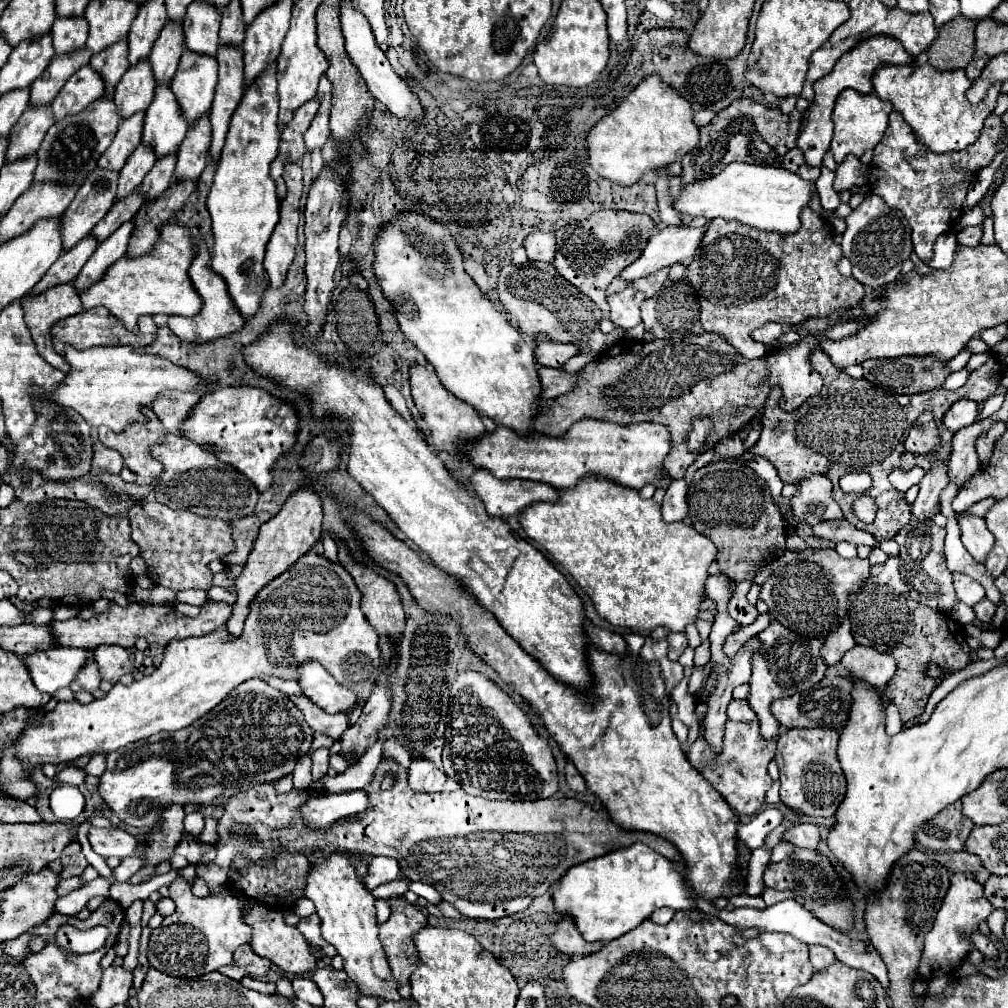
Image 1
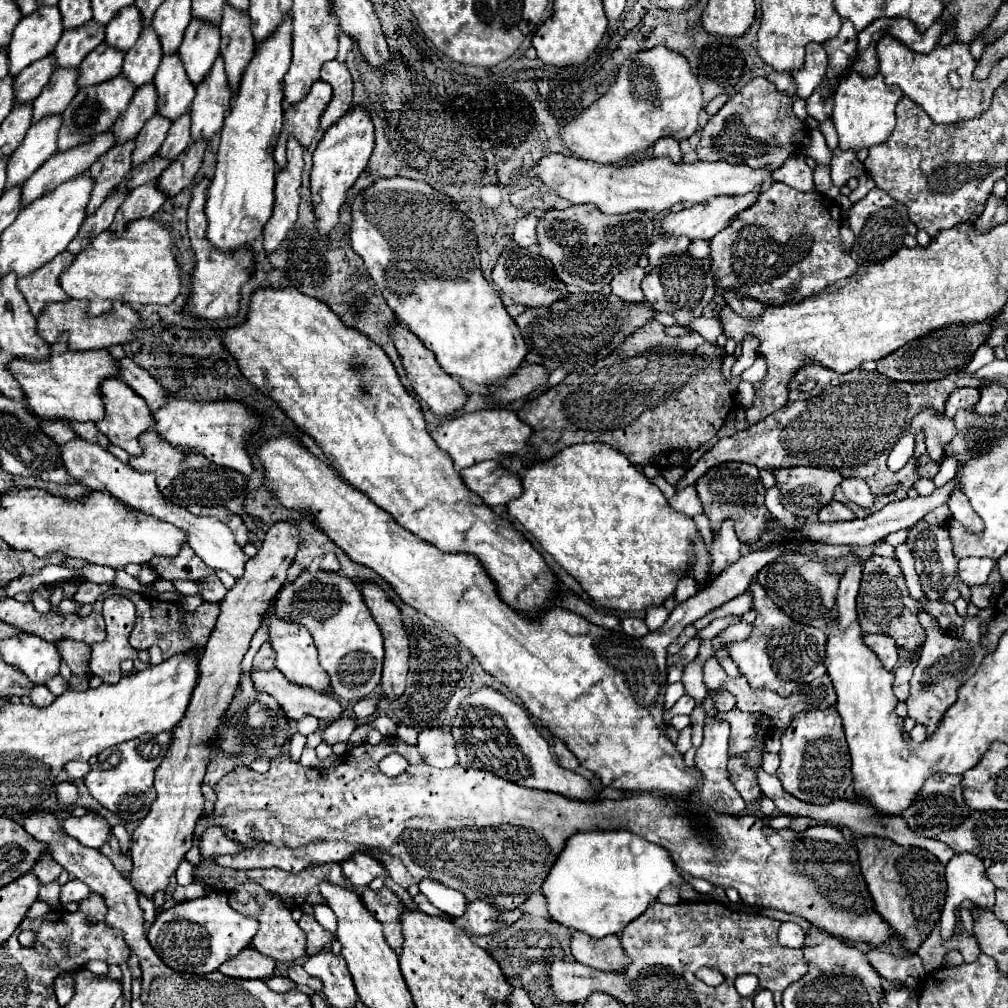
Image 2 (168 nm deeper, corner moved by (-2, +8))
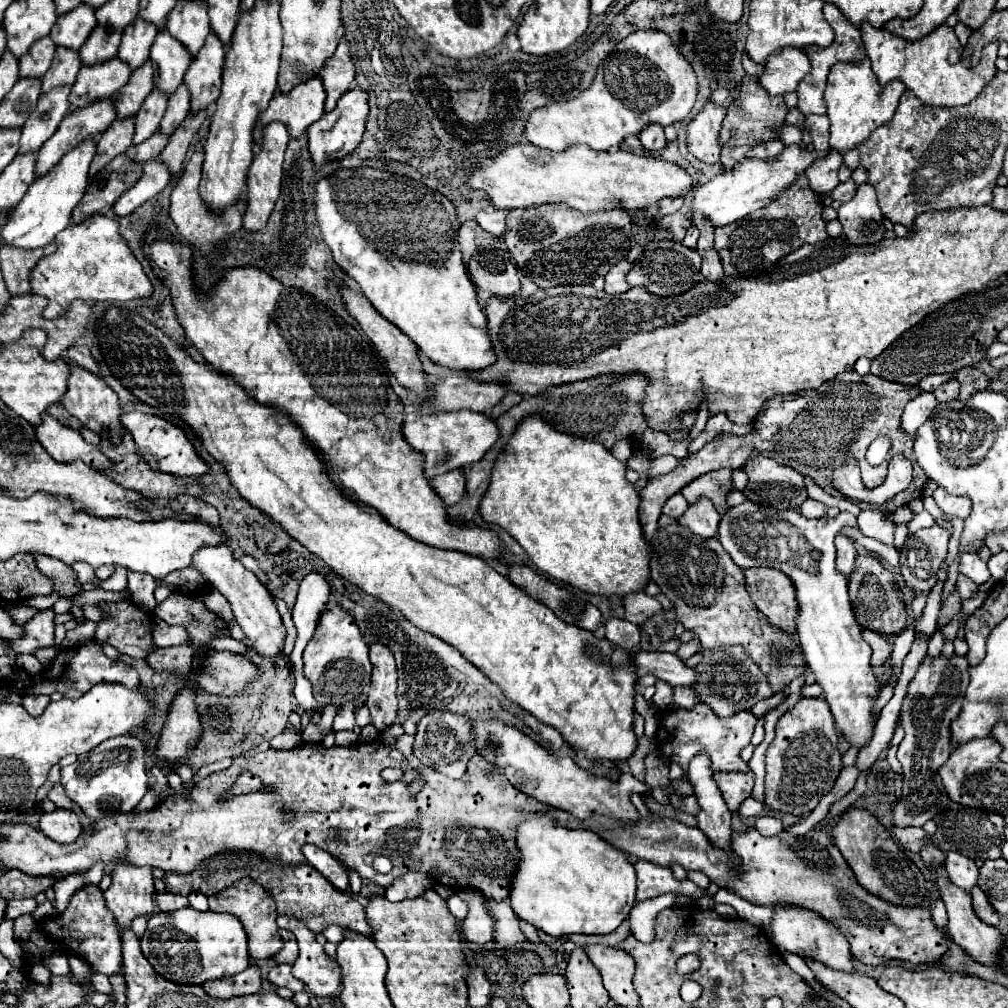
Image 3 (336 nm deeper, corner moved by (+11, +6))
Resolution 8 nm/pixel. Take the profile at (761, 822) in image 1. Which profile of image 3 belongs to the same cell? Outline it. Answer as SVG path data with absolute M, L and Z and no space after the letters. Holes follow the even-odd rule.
M749 797L749 799L745 799L743 803L741 803L741 809L739 809L739 815L741 817L757 817L761 811L763 811L763 803L761 801L755 801L753 797Z

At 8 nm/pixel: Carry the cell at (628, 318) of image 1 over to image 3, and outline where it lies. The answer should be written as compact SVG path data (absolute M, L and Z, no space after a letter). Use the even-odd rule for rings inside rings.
M627 259L619 261L617 265L613 265L609 269L609 273L605 275L605 293L609 293L609 295L625 293L629 289L629 285L625 281L625 275L627 275L629 269L631 269L631 263Z

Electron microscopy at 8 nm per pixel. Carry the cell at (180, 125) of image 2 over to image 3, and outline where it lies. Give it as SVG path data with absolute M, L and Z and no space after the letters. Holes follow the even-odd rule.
M181 83L181 85L177 87L175 95L169 97L169 105L167 105L165 117L163 117L163 121L161 121L161 133L171 135L171 133L181 125L181 121L183 121L183 119L187 117L187 113L189 113L189 107L191 107L189 101L191 101L191 97L189 97L189 91L187 91L187 85Z

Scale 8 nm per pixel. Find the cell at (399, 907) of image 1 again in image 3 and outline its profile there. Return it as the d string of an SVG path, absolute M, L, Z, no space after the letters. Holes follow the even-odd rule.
M225 851L213 855L211 859L203 859L203 863L199 863L199 867L195 867L191 873L165 873L163 883L167 893L189 895L193 891L201 891L203 895L211 897L243 877L253 879L273 895L279 915L293 915L301 919L313 933L321 933L327 925L339 925L341 929L351 929L367 937L373 933L365 917L365 907L349 893L331 887L331 883L327 883L327 879L323 879L323 875L319 875L319 871L307 863L283 865L279 861L269 861L261 855L255 855L253 851Z

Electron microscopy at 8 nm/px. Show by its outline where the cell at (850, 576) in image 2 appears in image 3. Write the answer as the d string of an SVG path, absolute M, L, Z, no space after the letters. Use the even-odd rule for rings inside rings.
M839 533L835 537L835 547L837 547L837 569L843 573L843 575L851 575L853 573L853 561L855 561L855 545L853 545L853 539L849 539L847 535Z

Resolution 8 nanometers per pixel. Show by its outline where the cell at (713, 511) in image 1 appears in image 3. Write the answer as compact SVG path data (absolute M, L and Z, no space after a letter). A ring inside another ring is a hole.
M731 469L711 471L711 473L701 475L699 479L691 481L691 483L687 483L687 485L681 489L681 495L683 495L689 503L695 503L699 497L707 497L707 499L713 501L713 505L717 507L717 511L719 511L721 515L725 515L725 511L727 511L725 495L731 491L729 477L731 477Z

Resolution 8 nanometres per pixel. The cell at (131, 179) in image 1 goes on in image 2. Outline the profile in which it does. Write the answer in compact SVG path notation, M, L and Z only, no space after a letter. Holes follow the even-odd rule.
M154 115L142 127L142 131L136 137L136 149L132 153L132 167L142 165L144 161L148 161L152 155L158 153L162 141L166 139L168 129L170 129L170 121L164 119L164 117L160 117L160 115Z

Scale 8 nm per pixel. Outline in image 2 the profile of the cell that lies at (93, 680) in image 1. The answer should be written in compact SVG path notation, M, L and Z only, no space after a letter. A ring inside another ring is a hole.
M58 641L56 647L60 649L60 655L64 659L64 663L72 669L72 673L76 677L84 677L88 679L90 673L88 673L88 657L92 655L92 647L90 645L84 645L80 641Z

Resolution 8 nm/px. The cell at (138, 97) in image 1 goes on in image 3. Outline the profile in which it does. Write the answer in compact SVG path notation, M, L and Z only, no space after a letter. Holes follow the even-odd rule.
M135 19L123 29L123 39L119 45L119 59L129 63L133 69L141 67L149 59L149 49L155 41L157 27L153 23L147 23L145 19Z

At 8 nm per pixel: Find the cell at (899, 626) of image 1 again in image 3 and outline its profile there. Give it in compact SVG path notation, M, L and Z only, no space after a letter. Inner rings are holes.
M857 555L853 573L849 577L849 597L857 623L881 635L897 635L905 629L905 603L897 597L897 591L891 585L891 577L893 573L885 569L883 563L873 555Z

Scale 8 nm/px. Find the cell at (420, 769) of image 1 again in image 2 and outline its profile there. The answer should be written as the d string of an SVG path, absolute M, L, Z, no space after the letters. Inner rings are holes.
M424 729L418 735L418 753L426 765L432 765L436 769L448 769L456 765L456 749L454 749L454 737L448 729Z

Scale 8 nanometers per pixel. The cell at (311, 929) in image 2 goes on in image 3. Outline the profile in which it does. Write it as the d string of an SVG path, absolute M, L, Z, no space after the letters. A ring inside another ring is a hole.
M281 929L279 933L281 933L281 939L283 939L285 945L283 945L283 949L279 953L273 955L273 959L277 963L289 963L291 965L297 959L297 941L295 941L295 935L291 931L285 931L285 929Z

